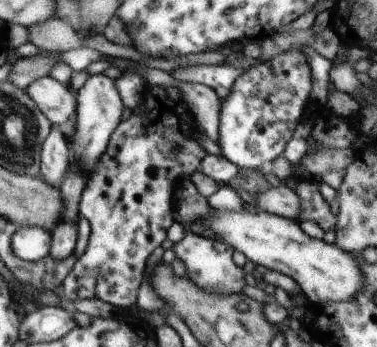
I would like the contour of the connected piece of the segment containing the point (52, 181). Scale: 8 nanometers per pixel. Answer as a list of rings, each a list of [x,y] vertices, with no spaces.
[[[51,129],[41,145],[38,177],[50,187],[58,189],[65,171],[69,168],[69,162],[70,151],[66,137],[59,129]]]

